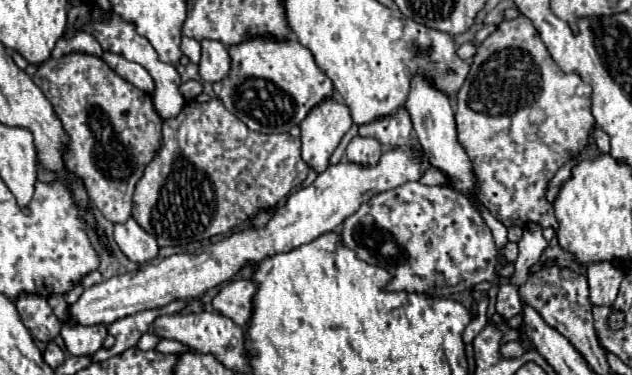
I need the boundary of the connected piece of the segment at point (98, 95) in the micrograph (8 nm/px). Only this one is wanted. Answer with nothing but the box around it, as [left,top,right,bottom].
[35,53,163,223]

